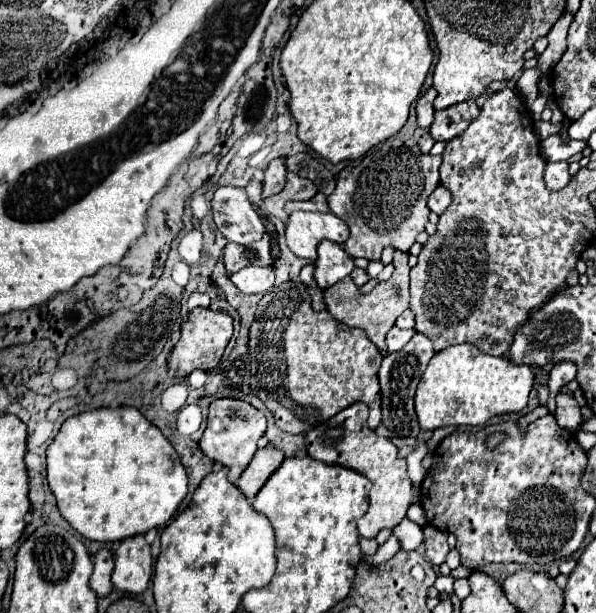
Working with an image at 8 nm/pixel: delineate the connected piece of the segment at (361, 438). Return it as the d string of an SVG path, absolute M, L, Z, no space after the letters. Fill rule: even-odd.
M353 403L329 421L321 423L313 431L307 433L307 451L313 459L323 463L337 463L349 469L355 469L371 479L373 489L369 491L369 511L359 519L359 533L361 537L373 539L379 529L387 527L393 529L407 513L409 505L417 497L417 489L413 487L411 479L407 477L407 463L399 459L399 449L387 439L377 435L367 425L367 405Z

